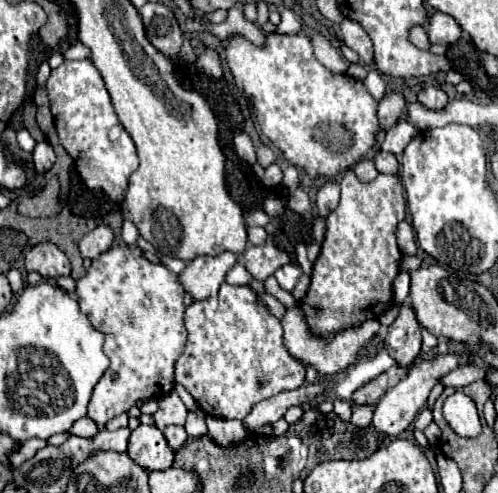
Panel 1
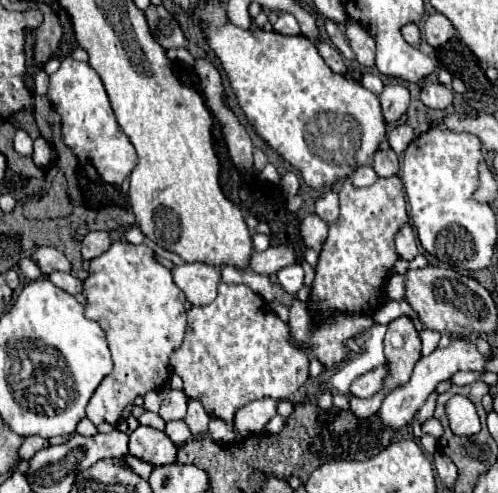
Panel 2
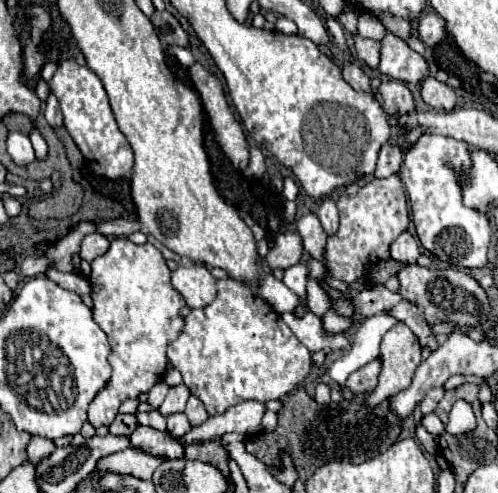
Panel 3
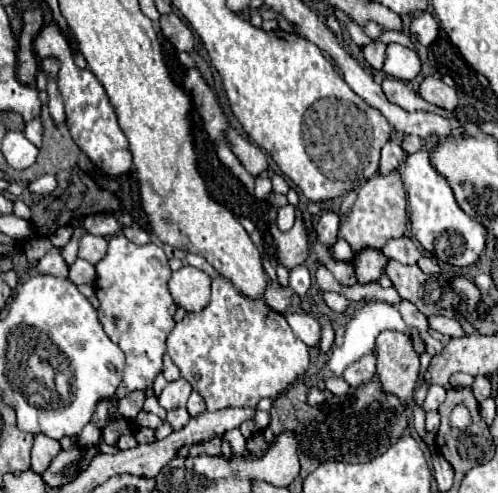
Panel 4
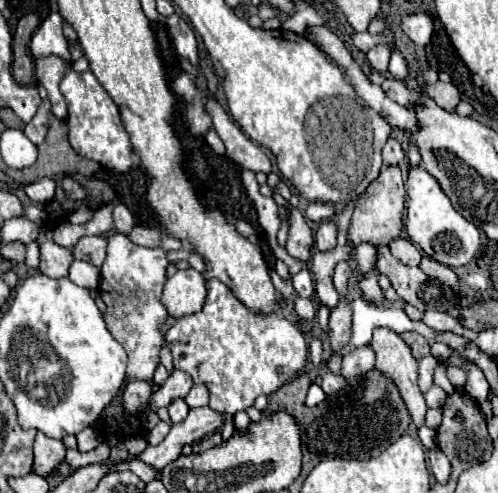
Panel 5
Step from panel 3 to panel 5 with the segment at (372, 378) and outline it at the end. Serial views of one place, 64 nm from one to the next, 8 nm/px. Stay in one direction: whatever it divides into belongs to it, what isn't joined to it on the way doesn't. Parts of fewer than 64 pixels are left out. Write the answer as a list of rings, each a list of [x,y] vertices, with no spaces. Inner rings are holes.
[[[364,346],[364,348],[360,348],[344,358],[340,374],[346,380],[352,380],[352,378],[358,378],[358,376],[370,372],[372,368],[374,368],[374,352],[370,346]]]

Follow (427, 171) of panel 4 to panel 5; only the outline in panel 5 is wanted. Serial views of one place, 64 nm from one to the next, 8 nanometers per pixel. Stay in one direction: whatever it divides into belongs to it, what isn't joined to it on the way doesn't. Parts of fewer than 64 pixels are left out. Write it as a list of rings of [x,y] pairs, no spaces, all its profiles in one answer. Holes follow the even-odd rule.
[[[422,162],[418,166],[408,168],[406,194],[408,194],[408,210],[406,210],[408,212],[406,214],[408,238],[414,244],[418,244],[424,250],[424,254],[438,260],[440,264],[446,264],[452,268],[468,264],[480,248],[482,232],[476,224],[468,222],[464,216],[460,216],[460,212],[456,212],[452,208],[452,202],[440,188],[438,180],[428,174],[428,170],[422,166]]]

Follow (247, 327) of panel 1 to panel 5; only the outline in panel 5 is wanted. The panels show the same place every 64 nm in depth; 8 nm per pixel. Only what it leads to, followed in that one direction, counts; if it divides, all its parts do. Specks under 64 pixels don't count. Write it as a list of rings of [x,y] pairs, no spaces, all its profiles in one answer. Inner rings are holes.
[[[216,278],[208,280],[208,296],[204,308],[198,314],[182,316],[166,332],[166,346],[172,352],[174,368],[190,374],[194,384],[204,384],[208,388],[210,408],[228,414],[248,410],[260,394],[274,394],[280,386],[290,382],[306,364],[306,340],[292,322],[288,322],[276,312],[258,314],[250,310],[232,294],[232,290],[224,282]]]

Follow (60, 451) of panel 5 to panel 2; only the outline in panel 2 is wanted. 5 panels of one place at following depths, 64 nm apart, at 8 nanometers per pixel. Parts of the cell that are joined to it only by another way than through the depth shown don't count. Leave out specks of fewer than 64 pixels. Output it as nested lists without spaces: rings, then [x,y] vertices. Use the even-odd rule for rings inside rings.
[[[28,436],[28,438],[22,442],[22,446],[20,446],[18,458],[20,458],[20,460],[30,460],[38,450],[42,450],[42,448],[46,448],[46,446],[48,446],[48,442],[46,442],[44,438],[40,438],[40,436]]]

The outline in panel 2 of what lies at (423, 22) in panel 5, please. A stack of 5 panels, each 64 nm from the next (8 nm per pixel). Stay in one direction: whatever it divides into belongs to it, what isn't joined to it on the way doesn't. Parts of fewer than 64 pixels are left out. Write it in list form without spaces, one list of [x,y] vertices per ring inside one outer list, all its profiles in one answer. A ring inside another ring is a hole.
[[[432,14],[426,18],[424,24],[424,38],[430,46],[442,46],[446,44],[450,38],[454,38],[456,30],[452,26],[452,22],[444,16],[444,14]]]

